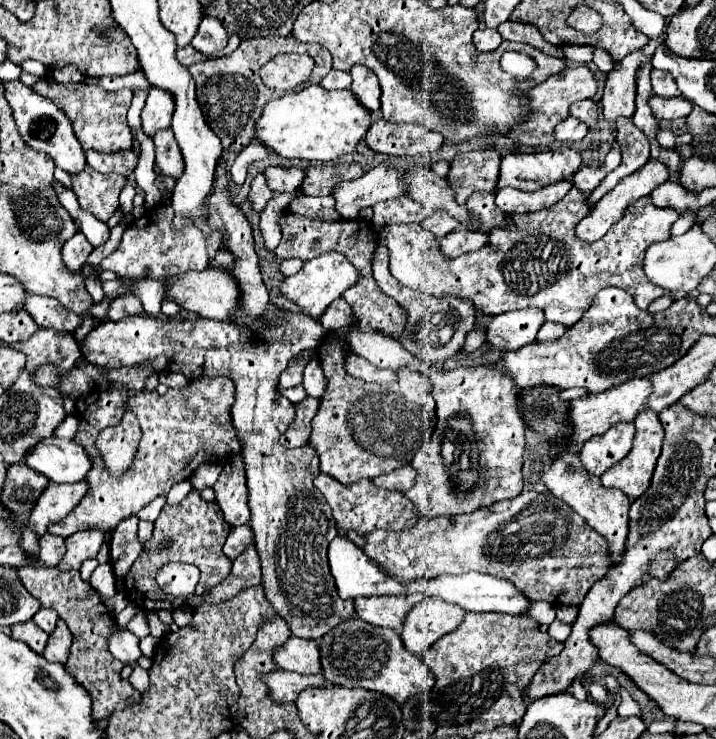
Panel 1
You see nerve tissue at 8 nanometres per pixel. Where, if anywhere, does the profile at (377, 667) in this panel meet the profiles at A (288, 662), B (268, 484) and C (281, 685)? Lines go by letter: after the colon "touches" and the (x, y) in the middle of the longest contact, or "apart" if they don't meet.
A: touches (319, 655)
B: touches (335, 626)
C: touches (325, 678)

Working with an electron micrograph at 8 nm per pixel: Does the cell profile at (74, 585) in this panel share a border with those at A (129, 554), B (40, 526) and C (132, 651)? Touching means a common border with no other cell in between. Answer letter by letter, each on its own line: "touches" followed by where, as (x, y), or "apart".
A: apart
B: apart
C: touches (110, 649)

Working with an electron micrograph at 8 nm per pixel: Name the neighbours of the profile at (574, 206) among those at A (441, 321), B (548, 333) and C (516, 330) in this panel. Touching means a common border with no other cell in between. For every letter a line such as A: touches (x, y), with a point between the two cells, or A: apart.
A: touches (419, 289)
B: touches (557, 323)
C: touches (523, 308)

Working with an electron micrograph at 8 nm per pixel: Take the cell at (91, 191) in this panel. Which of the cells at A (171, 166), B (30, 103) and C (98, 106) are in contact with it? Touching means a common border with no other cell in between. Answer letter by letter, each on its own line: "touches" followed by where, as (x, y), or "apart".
A: apart
B: touches (78, 170)
C: apart

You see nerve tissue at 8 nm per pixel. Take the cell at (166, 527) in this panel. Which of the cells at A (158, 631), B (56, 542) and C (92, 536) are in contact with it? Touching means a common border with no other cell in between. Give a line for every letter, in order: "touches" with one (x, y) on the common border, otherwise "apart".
A: touches (149, 610)
B: apart
C: apart

